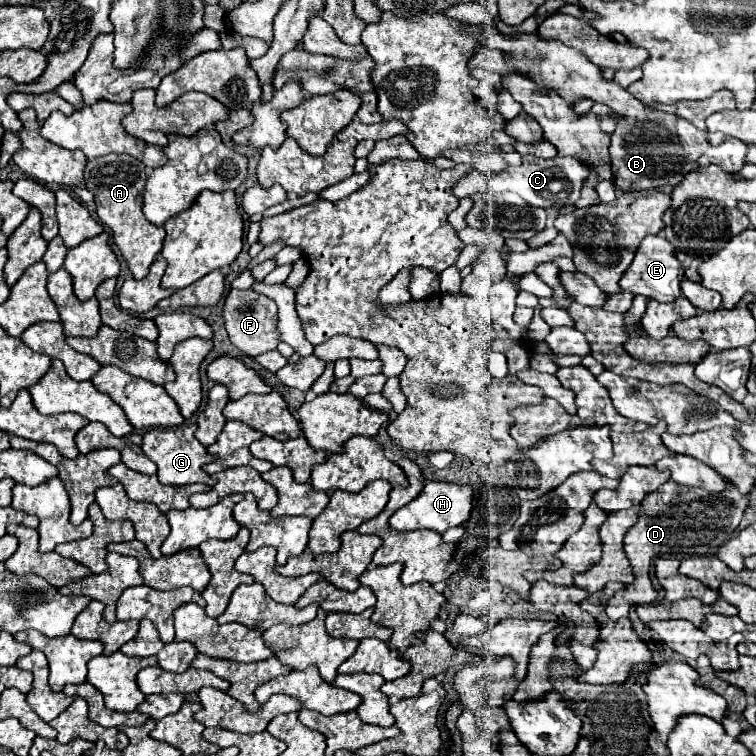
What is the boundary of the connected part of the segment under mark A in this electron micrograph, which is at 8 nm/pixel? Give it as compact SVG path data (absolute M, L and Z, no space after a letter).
M106 154L100 158L88 160L84 170L84 180L88 190L94 194L96 214L100 222L112 232L112 240L118 246L134 278L142 280L164 242L164 228L154 226L142 214L146 166L140 160L126 154Z

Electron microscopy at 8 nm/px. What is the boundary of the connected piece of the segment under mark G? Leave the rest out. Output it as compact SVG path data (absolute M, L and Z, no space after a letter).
M196 424L190 426L178 426L176 430L164 430L164 428L154 428L148 430L144 434L144 442L142 442L142 450L144 454L158 466L158 480L162 484L168 486L186 486L186 484L194 484L194 482L204 482L208 486L214 486L214 478L210 478L202 466L208 464L210 460L214 460L214 456L210 456L206 452L206 446L202 446L196 438Z

